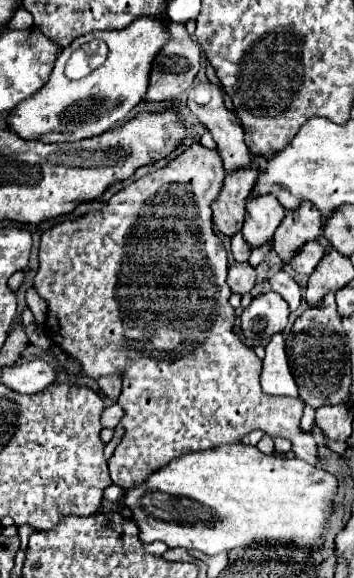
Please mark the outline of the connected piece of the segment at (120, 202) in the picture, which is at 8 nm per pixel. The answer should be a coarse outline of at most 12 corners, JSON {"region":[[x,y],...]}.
{"region":[[199,142],[43,232],[45,334],[123,368],[117,486],[253,430]]}

